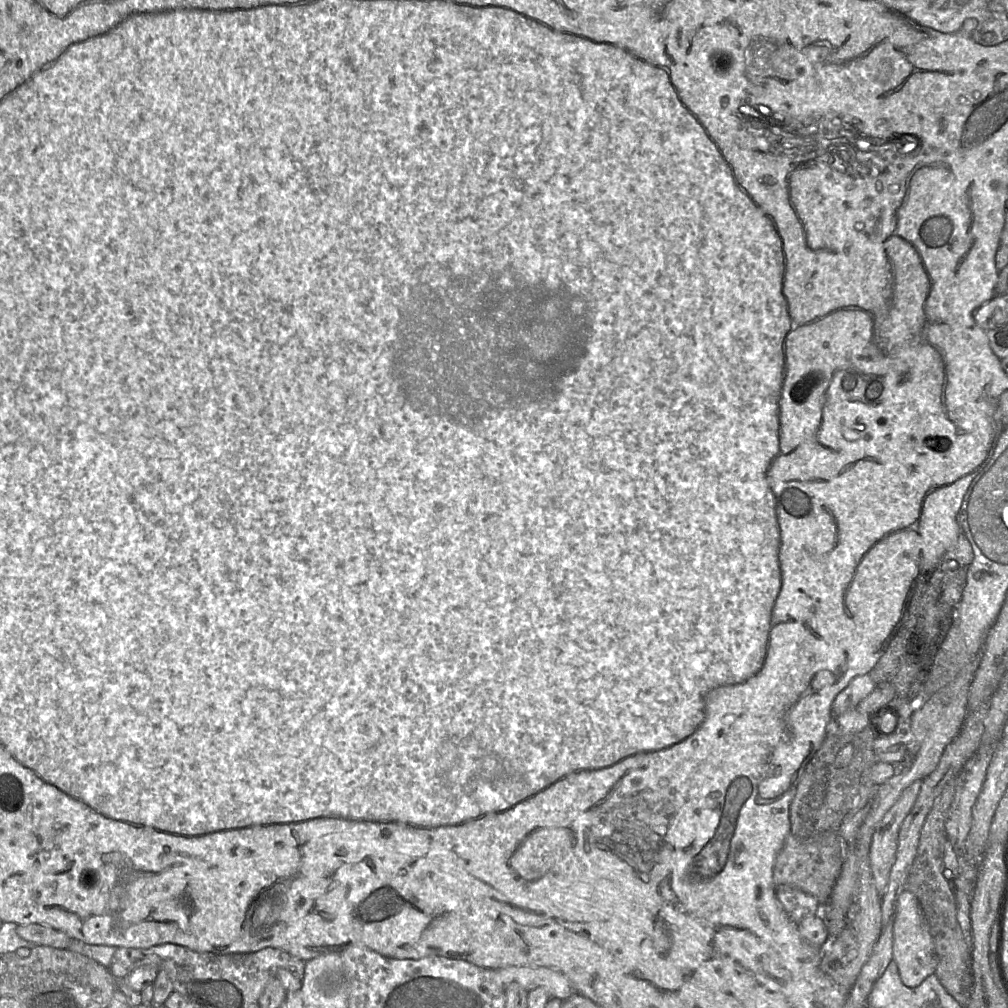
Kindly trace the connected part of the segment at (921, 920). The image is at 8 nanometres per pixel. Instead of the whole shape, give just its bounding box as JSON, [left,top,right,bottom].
[892,890,938,988]

